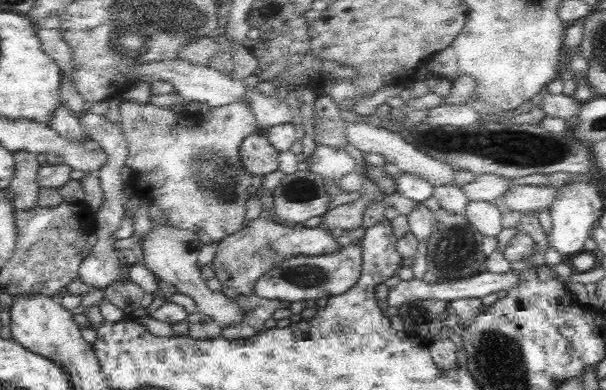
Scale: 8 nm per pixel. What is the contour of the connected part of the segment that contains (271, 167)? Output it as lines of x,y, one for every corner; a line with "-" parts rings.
260,132
244,139
239,153
242,167
252,177
264,177
279,169
279,152

